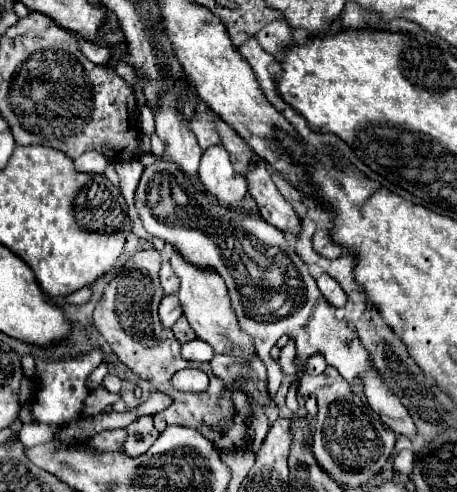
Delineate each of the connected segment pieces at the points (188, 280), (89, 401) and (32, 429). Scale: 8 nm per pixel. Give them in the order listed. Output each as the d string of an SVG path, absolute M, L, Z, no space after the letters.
M170 248L170 250L172 250L170 264L180 280L178 300L184 310L184 316L188 318L188 322L190 322L192 330L198 334L198 338L208 342L216 352L240 352L244 356L252 356L254 344L248 338L248 334L244 334L238 326L238 320L230 306L228 290L226 290L222 276L216 276L216 272L212 272L208 268L204 268L204 270L196 268L194 264L188 264L188 260L184 260L184 256L180 256L180 252L176 248Z
M103 386L90 391L90 395L84 401L83 414L94 416L106 410L113 403L121 399L119 393L111 393Z
M42 423L24 424L22 430L18 432L18 438L24 446L38 446L52 442L56 434L56 426L46 426Z

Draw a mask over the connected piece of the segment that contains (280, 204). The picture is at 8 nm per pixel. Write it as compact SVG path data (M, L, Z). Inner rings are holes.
M252 154L252 160L256 160L256 164L252 164L252 172L248 172L246 182L248 182L250 196L258 202L260 216L268 224L296 236L300 230L298 216L294 214L292 206L284 200L284 196L276 190L272 178L268 174L266 160L260 160L260 156L256 156L256 154Z

